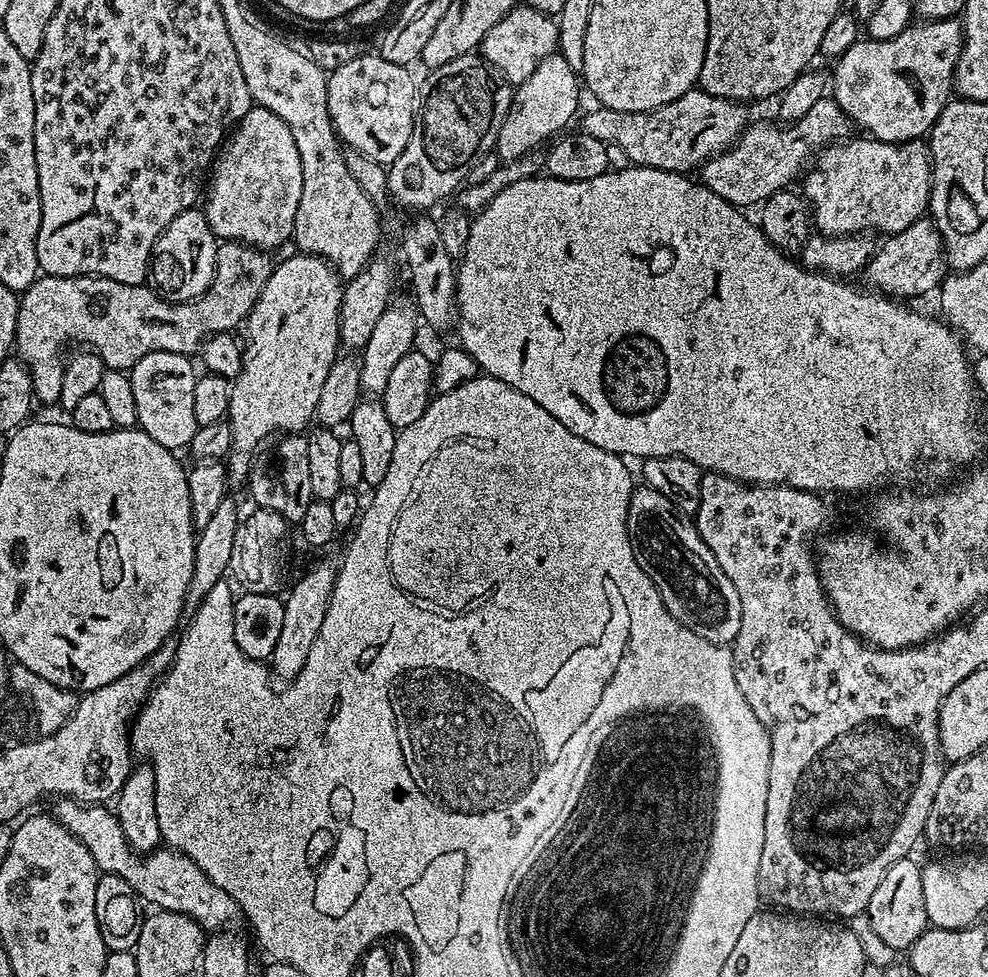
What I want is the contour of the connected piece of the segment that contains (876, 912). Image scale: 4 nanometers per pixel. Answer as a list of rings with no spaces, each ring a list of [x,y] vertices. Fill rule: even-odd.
[[[912,858],[894,862],[894,866],[890,866],[890,870],[886,870],[882,882],[878,882],[878,887],[874,890],[874,895],[870,897],[868,903],[867,914],[870,925],[878,937],[882,938],[887,946],[892,947],[896,954],[911,948],[914,942],[918,942],[920,935],[927,932],[930,927],[926,914],[926,897],[922,895],[920,870],[921,865],[915,864]]]

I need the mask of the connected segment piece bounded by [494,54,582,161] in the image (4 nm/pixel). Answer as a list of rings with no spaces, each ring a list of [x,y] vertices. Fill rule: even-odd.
[[[558,54],[542,58],[538,70],[534,70],[526,82],[515,85],[506,122],[502,122],[502,130],[498,130],[495,155],[501,161],[522,158],[522,154],[537,151],[543,140],[551,141],[557,134],[563,133],[567,129],[564,127],[575,118],[576,111],[577,116],[581,111],[580,92],[582,84],[578,73],[572,69],[570,62],[566,62],[566,58]]]

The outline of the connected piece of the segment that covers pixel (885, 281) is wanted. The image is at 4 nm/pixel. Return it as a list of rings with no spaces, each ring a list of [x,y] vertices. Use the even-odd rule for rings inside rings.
[[[931,218],[916,220],[906,226],[906,230],[893,232],[885,240],[888,241],[877,247],[875,254],[862,269],[865,280],[863,283],[869,289],[893,298],[924,296],[927,292],[935,293],[939,289],[946,276],[944,239],[940,237],[940,232]]]

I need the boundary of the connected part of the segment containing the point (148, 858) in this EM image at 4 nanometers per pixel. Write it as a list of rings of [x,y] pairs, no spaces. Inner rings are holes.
[[[67,798],[57,799],[55,804],[56,821],[66,826],[66,830],[70,830],[70,834],[74,834],[74,838],[78,838],[78,842],[90,850],[90,858],[94,858],[97,869],[101,873],[109,872],[126,878],[145,905],[152,904],[148,906],[162,912],[182,912],[194,918],[194,922],[198,922],[198,926],[208,934],[232,930],[237,927],[236,923],[241,923],[242,913],[234,898],[230,898],[222,886],[216,886],[184,852],[161,846],[141,854],[122,832],[122,826],[111,807],[81,804],[78,800]]]

